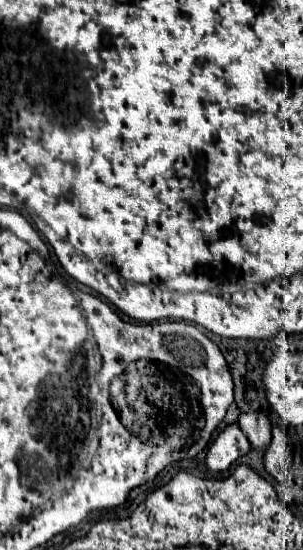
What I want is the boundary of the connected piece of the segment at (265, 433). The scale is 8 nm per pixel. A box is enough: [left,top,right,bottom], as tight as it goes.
[239,413,271,449]

